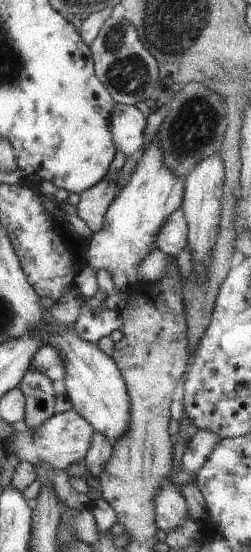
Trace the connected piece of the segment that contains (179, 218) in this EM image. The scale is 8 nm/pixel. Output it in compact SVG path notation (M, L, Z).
M176 209L157 233L157 249L170 257L175 257L188 244L188 227L181 209Z

